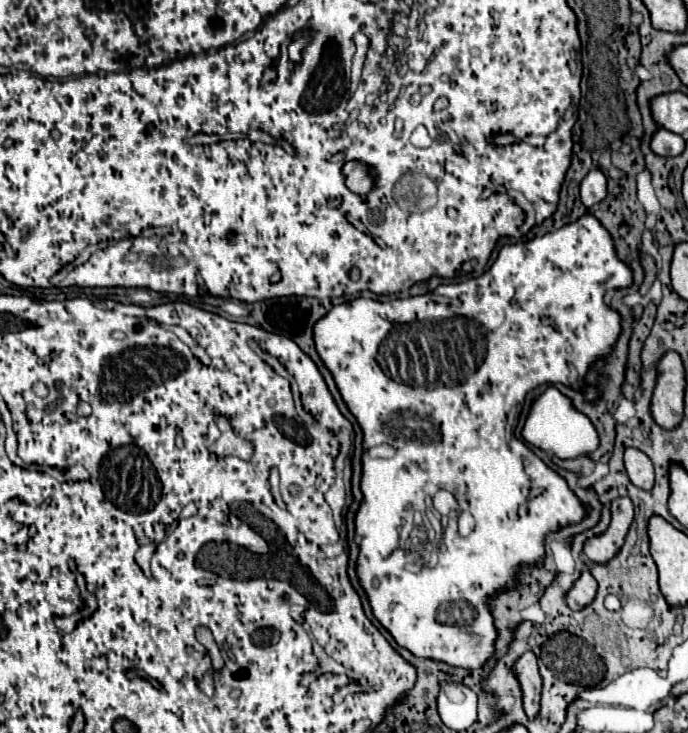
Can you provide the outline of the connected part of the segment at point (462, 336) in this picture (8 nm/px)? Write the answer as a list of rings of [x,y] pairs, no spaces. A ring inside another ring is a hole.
[[[585,212],[577,222],[571,222],[555,232],[549,232],[541,238],[533,238],[529,242],[523,244],[505,244],[503,250],[499,252],[497,260],[491,264],[491,268],[479,276],[479,278],[471,278],[459,284],[445,284],[439,286],[433,294],[425,294],[425,296],[413,296],[413,298],[403,298],[403,300],[391,300],[391,302],[377,302],[371,298],[357,298],[353,302],[345,302],[335,306],[329,316],[325,316],[325,320],[317,322],[315,328],[315,346],[319,356],[323,358],[325,366],[333,372],[337,388],[341,390],[341,396],[345,400],[345,404],[349,406],[349,410],[353,412],[353,416],[357,418],[365,438],[363,438],[363,446],[365,448],[373,448],[377,444],[391,444],[397,454],[393,458],[371,458],[369,452],[365,452],[363,458],[363,478],[361,478],[361,492],[365,502],[361,504],[359,512],[357,512],[357,520],[355,520],[355,528],[357,528],[357,536],[361,538],[359,546],[359,560],[357,560],[357,574],[361,580],[363,590],[369,596],[371,608],[375,618],[391,632],[391,636],[395,638],[395,642],[403,648],[407,648],[411,654],[419,656],[419,658],[431,658],[437,662],[445,662],[449,666],[457,666],[457,668],[467,668],[467,670],[475,670],[481,668],[495,652],[495,640],[497,640],[497,628],[495,628],[495,620],[489,608],[489,600],[499,594],[499,592],[507,592],[519,586],[519,572],[523,566],[535,566],[541,568],[545,562],[545,538],[565,526],[571,524],[579,524],[589,508],[583,506],[579,502],[579,498],[575,496],[575,492],[567,486],[567,480],[563,476],[559,476],[555,470],[551,470],[523,440],[519,440],[513,434],[513,428],[517,424],[517,420],[513,420],[513,424],[509,426],[509,414],[521,410],[525,396],[529,390],[541,386],[541,384],[563,384],[563,386],[575,386],[581,388],[581,392],[587,396],[585,400],[589,404],[597,402],[603,392],[599,384],[585,384],[585,376],[587,370],[597,362],[597,360],[607,360],[611,350],[615,348],[615,342],[621,334],[621,314],[617,310],[613,310],[611,306],[605,304],[605,292],[607,292],[607,282],[609,288],[629,288],[633,284],[633,272],[631,268],[619,260],[615,246],[613,246],[613,238],[611,234],[605,230],[605,226],[591,214]],[[439,490],[447,490],[457,498],[457,504],[461,506],[461,510],[469,510],[473,518],[477,520],[475,530],[469,536],[459,536],[457,534],[457,524],[455,524],[455,512],[449,514],[449,524],[443,528],[443,534],[437,538],[437,552],[439,552],[439,562],[433,568],[421,568],[419,572],[409,572],[405,570],[405,562],[403,566],[395,566],[395,560],[387,560],[393,550],[399,548],[399,526],[403,520],[403,512],[405,508],[411,504],[413,510],[419,510],[425,514],[425,498],[433,498],[433,494]]]

